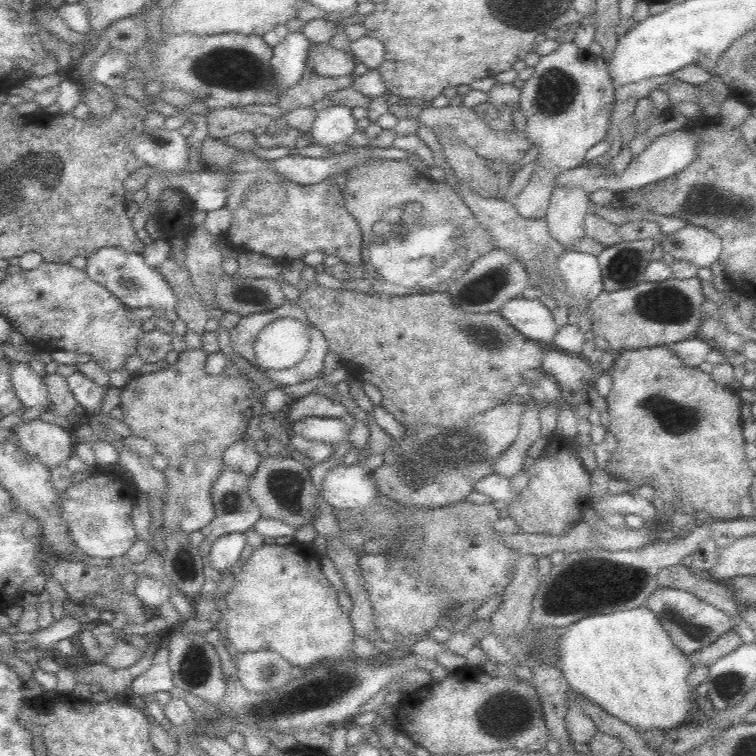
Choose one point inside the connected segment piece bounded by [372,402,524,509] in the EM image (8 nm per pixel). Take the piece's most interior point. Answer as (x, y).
(434, 467)

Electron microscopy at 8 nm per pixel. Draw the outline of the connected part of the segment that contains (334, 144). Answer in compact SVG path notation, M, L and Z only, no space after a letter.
M333 105L317 112L309 132L314 144L338 150L346 148L347 142L357 131L356 121L350 107Z

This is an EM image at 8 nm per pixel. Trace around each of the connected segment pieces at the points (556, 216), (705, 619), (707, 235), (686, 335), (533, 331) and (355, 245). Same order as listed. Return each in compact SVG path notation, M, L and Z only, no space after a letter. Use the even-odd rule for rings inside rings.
M555 186L545 215L551 238L572 245L585 237L584 218L588 214L589 194L579 186Z
M657 587L645 600L644 605L659 618L660 624L668 631L676 648L688 656L716 642L742 619L742 614L728 615L691 592L666 587Z
M689 223L682 230L667 234L660 244L665 255L671 255L676 261L682 260L694 264L699 270L712 267L721 254L721 239L714 232Z
M697 275L684 280L671 277L661 282L645 281L613 292L602 290L588 302L592 313L590 332L605 339L611 353L656 346L671 347L699 334L699 327L706 316L700 310L705 299L708 298L702 294L702 280Z
M520 296L509 300L500 308L500 314L532 341L552 342L560 325L556 324L552 312L539 299Z
M248 150L220 171L226 175L226 206L232 213L226 238L237 251L268 256L282 268L310 252L338 257L342 264L362 266L363 235L343 202L345 172L330 174L316 184L296 184L282 178L261 151Z

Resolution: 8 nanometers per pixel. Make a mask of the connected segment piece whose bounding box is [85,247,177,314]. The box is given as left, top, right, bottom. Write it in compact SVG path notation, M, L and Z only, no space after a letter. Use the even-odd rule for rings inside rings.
M108 247L96 250L96 252L88 258L85 272L92 281L104 286L112 295L120 299L124 305L130 308L148 307L154 311L161 310L162 314L164 314L167 311L174 311L177 305L177 295L174 293L174 289L164 280L158 268L147 266L140 253L125 252L120 247Z

